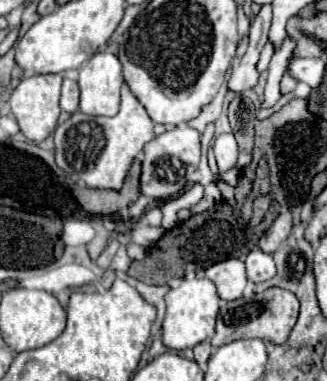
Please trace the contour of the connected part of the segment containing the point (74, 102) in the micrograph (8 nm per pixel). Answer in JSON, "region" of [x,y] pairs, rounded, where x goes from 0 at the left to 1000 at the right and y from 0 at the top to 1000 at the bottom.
{"region":[[[196,205],[196,220],[190,220],[190,257],[183,257],[190,289],[202,289],[208,299],[239,294],[239,262],[245,262],[245,236],[239,236],[232,210]]]}

